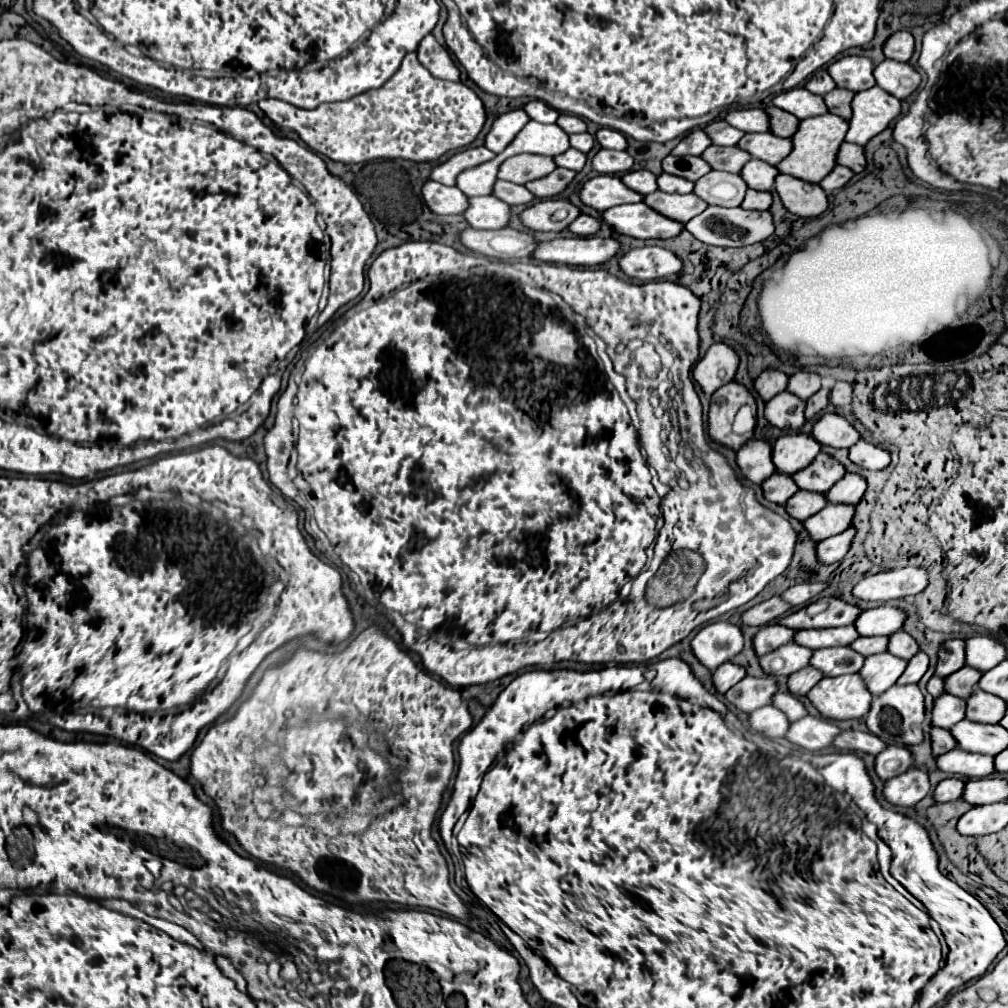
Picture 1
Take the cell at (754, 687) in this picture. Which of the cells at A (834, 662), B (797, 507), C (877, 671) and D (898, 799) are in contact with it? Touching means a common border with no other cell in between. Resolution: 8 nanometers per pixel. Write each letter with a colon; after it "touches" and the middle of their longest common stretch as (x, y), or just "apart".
A: apart
B: apart
C: apart
D: apart

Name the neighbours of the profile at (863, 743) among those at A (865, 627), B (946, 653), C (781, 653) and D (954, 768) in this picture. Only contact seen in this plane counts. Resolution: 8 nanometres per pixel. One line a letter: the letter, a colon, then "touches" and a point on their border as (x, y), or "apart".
A: apart
B: apart
C: apart
D: apart

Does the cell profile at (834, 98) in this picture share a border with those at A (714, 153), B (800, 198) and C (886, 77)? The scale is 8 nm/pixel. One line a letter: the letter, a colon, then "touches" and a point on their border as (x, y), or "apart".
A: apart
B: apart
C: apart

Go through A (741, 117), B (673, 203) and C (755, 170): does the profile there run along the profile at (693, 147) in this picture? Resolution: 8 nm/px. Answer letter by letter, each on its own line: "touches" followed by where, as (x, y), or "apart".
A: apart
B: apart
C: apart

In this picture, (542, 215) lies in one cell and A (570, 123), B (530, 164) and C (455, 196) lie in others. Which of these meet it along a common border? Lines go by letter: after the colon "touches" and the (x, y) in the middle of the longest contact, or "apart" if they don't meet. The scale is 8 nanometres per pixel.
A: apart
B: apart
C: apart

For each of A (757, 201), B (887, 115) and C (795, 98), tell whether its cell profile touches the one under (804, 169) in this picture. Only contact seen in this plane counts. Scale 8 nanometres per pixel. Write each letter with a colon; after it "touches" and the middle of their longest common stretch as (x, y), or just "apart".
A: apart
B: touches (847, 130)
C: touches (815, 116)

